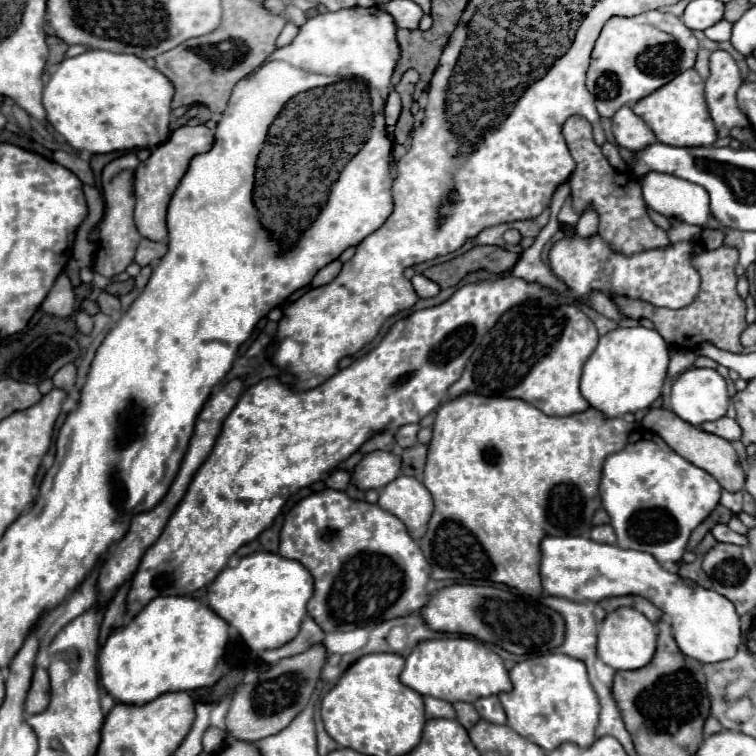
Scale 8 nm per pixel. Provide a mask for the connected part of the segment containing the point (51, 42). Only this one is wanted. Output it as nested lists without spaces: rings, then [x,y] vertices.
[[[48,37],[46,39],[46,43],[48,43],[48,47],[50,47],[50,57],[48,57],[48,67],[50,65],[54,65],[54,63],[60,63],[62,59],[64,59],[64,55],[66,55],[66,49],[68,49],[68,45],[62,41],[62,39],[58,39],[58,37]]]

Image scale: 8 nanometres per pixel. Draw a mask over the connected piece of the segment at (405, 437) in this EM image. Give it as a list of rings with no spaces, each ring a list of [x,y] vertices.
[[[404,425],[396,431],[396,445],[406,449],[406,447],[412,447],[416,445],[416,433],[418,433],[420,425]]]

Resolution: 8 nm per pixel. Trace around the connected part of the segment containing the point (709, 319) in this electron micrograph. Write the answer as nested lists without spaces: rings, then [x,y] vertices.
[[[718,247],[714,251],[702,251],[694,257],[694,267],[698,269],[700,277],[702,277],[702,285],[700,285],[700,293],[694,299],[692,305],[672,311],[672,309],[662,309],[662,307],[654,307],[650,303],[644,301],[634,301],[628,297],[614,297],[614,303],[620,307],[620,311],[626,317],[632,319],[650,319],[656,327],[656,331],[664,337],[666,343],[672,343],[674,347],[678,345],[680,349],[692,349],[700,343],[712,343],[724,351],[732,351],[732,353],[740,353],[742,345],[740,345],[740,333],[746,329],[746,303],[738,297],[736,293],[736,273],[734,273],[734,265],[738,261],[738,253],[732,247]]]

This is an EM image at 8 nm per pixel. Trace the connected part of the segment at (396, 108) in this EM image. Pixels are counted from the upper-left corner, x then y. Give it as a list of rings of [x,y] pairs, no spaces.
[[[392,89],[388,99],[386,99],[386,109],[384,109],[384,115],[386,115],[386,125],[388,127],[394,127],[396,121],[398,121],[398,115],[400,115],[400,95]]]

